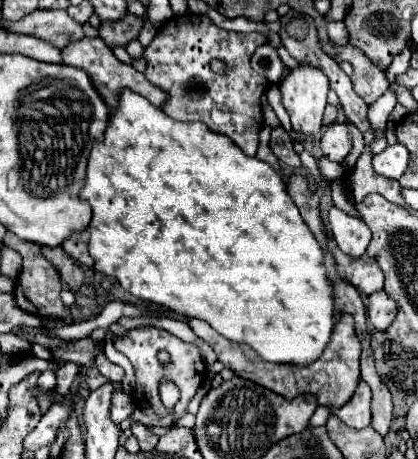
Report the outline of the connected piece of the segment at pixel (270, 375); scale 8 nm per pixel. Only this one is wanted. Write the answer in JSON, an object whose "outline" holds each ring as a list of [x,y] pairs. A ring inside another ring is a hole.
{"outline":[[[342,313],[334,325],[334,333],[330,337],[330,345],[326,345],[322,357],[318,357],[318,361],[310,363],[310,365],[274,365],[270,361],[262,361],[262,357],[258,357],[254,351],[250,351],[246,345],[236,345],[232,341],[228,341],[226,337],[222,337],[218,331],[214,331],[210,325],[206,325],[206,321],[198,321],[198,319],[190,319],[190,317],[182,317],[192,331],[208,341],[214,349],[214,353],[218,355],[218,361],[224,363],[224,367],[232,369],[238,377],[254,381],[274,393],[280,393],[286,399],[294,399],[302,393],[314,393],[318,395],[318,403],[320,405],[336,405],[342,407],[354,393],[358,379],[360,379],[360,367],[358,367],[358,359],[360,359],[360,341],[354,333],[354,319],[350,317],[350,313]]]}

